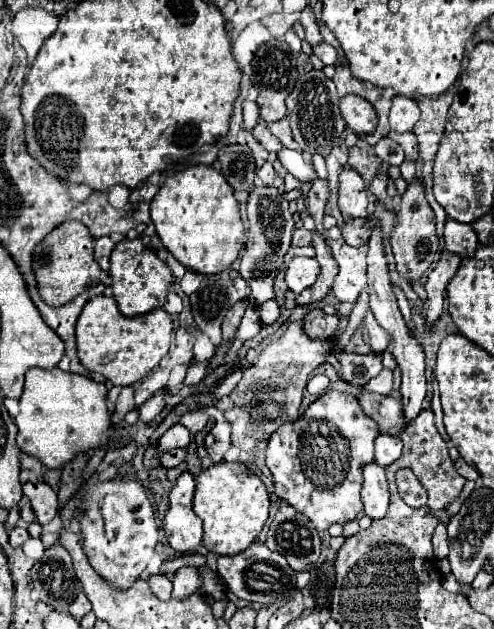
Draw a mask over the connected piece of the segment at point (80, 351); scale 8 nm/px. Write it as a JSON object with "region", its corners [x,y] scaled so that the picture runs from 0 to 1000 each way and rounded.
{"region":[[[188,471],[156,509],[156,566],[180,591],[200,591],[229,614],[269,614],[289,604],[342,560],[350,509],[318,490],[277,506],[245,502],[229,471]]]}

